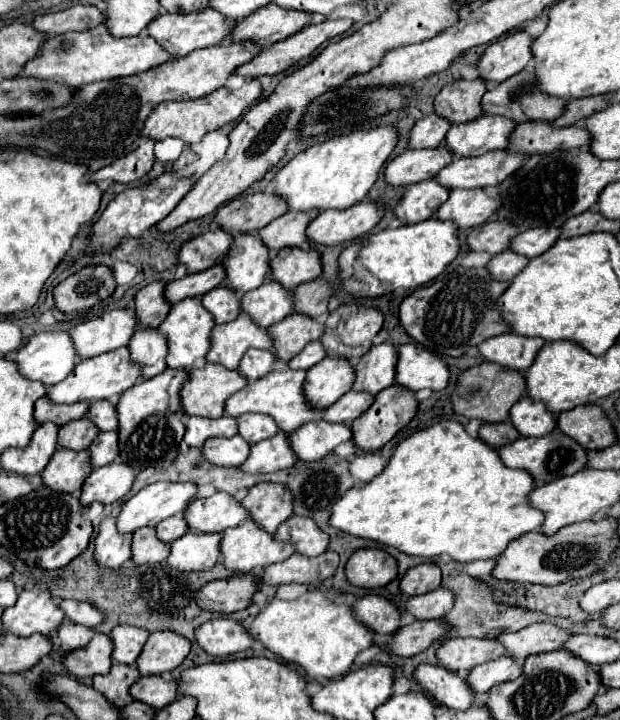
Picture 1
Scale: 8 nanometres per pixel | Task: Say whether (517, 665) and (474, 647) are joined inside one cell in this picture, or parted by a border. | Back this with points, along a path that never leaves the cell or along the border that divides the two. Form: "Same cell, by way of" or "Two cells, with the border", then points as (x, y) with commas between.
Two cells, with the border (464, 674), (479, 664), (484, 664), (489, 662), (489, 660), (496, 660), (506, 655)

